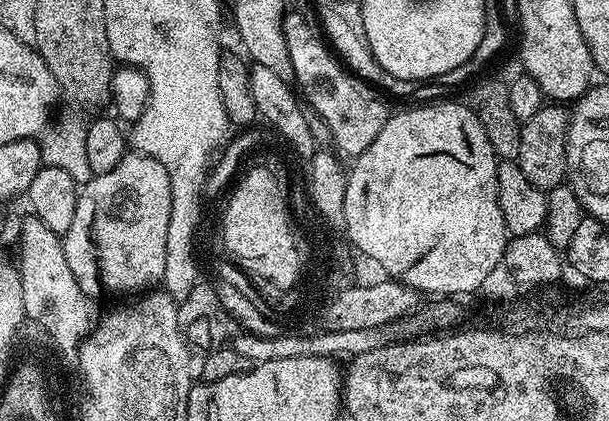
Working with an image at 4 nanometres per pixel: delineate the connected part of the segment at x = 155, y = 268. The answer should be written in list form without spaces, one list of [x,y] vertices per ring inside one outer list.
[[[130,152],[112,171],[93,175],[79,189],[72,225],[62,236],[66,261],[82,293],[92,298],[102,292],[134,292],[155,287],[164,272],[170,219],[171,182],[159,161],[152,160],[146,154]]]

